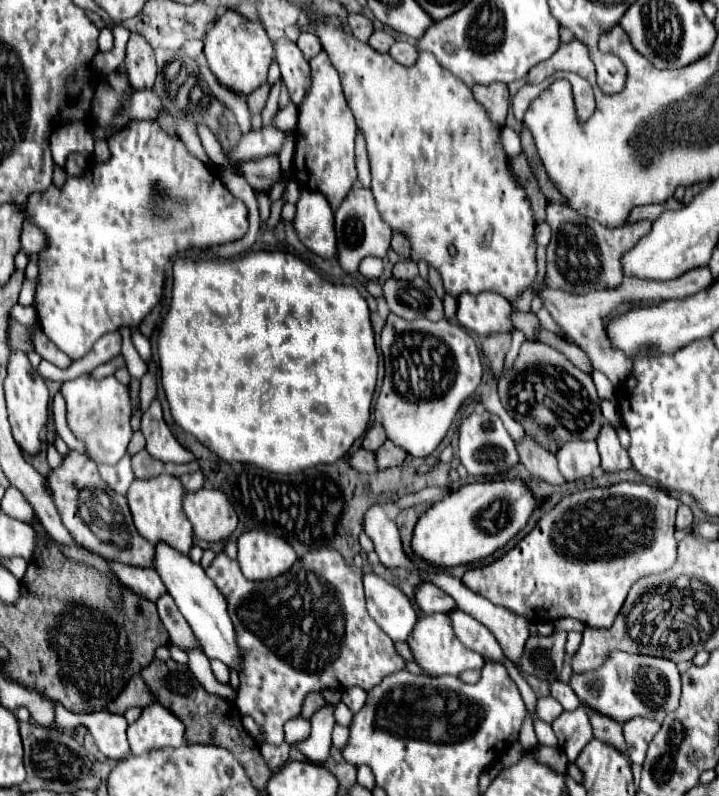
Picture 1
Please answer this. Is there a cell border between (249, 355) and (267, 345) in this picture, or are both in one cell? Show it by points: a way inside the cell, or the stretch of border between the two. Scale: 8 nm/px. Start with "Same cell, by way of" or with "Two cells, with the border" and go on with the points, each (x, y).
Same cell, by way of (255, 345)

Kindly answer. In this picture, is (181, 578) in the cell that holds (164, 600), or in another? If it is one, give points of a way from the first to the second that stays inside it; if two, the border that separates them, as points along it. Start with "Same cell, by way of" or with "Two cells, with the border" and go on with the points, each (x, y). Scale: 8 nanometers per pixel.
Two cells, with the border (166, 592), (173, 597), (178, 610), (183, 614), (195, 637), (198, 639), (201, 649)

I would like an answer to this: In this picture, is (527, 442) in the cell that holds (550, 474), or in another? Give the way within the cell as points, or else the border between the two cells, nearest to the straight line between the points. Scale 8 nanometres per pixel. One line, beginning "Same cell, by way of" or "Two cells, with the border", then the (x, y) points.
Same cell, by way of (543, 458)

